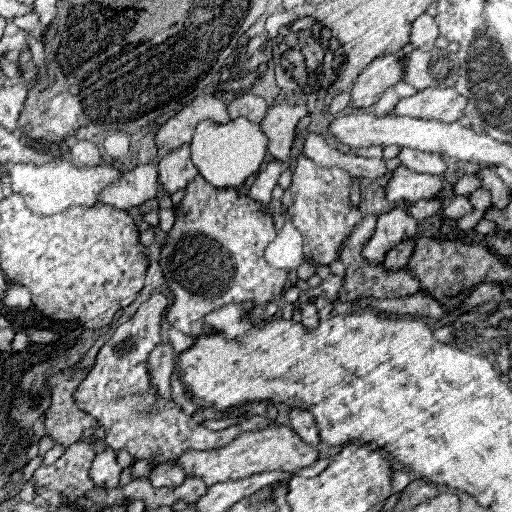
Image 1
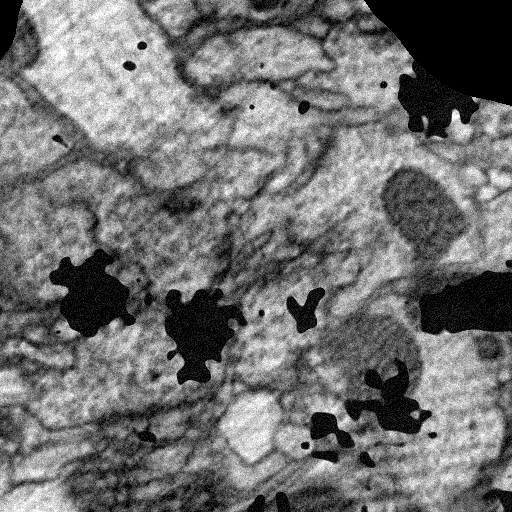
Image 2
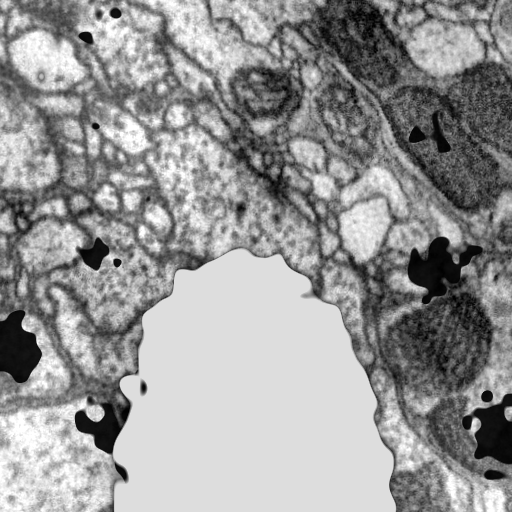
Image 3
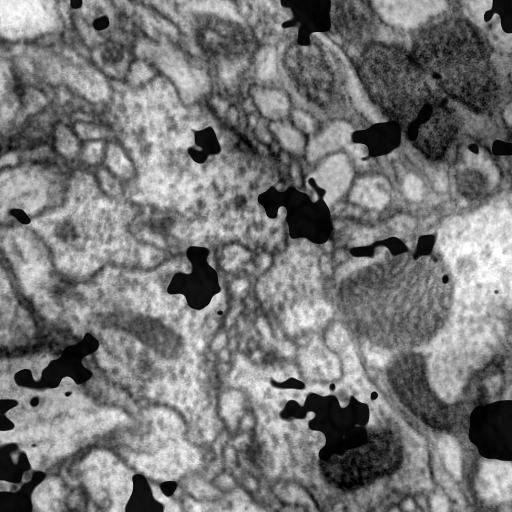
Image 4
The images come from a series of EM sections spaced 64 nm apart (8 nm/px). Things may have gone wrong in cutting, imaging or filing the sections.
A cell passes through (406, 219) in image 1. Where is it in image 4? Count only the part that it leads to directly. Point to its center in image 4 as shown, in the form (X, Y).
(115, 157)

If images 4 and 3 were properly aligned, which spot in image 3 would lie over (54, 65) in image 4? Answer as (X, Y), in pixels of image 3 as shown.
(88, 115)

